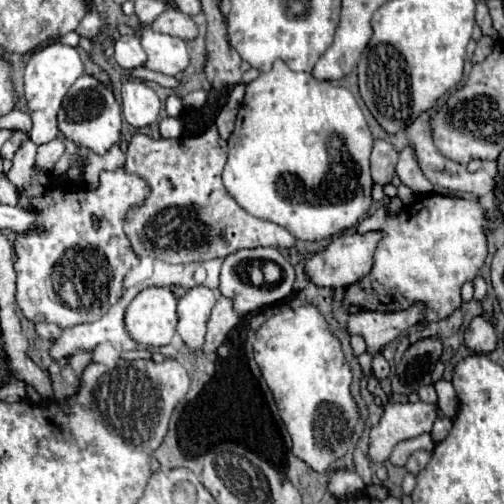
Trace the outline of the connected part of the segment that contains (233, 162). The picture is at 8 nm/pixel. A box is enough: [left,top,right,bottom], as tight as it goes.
[223,60,373,240]

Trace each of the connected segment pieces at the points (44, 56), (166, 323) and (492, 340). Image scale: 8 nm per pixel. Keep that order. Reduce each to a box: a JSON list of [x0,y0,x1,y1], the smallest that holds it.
[[24,42,83,146],[125,286,177,346],[465,316,497,354]]

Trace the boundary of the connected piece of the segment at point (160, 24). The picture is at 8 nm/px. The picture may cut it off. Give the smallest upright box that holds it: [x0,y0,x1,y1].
[151,8,199,42]

